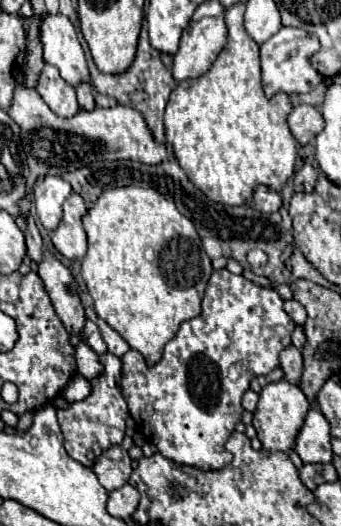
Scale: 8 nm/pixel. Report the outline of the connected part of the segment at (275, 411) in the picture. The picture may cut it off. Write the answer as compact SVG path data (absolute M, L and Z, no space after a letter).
M285 379L265 385L259 393L259 403L253 413L253 427L255 427L257 437L263 443L263 447L267 451L283 451L283 453L291 451L295 435L297 435L307 411L309 411L309 401L297 385L291 385Z

